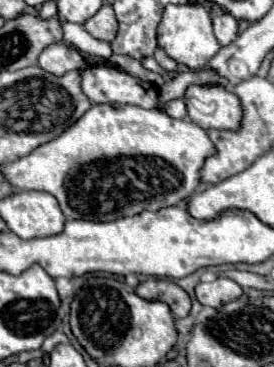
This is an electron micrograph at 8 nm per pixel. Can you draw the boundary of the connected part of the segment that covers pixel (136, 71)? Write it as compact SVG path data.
M111 55L109 57L109 63L113 67L117 67L117 69L121 69L121 71L133 75L133 77L141 77L143 81L149 81L149 83L155 83L155 85L161 85L163 83L163 77L161 75L145 69L139 59L133 59L129 55Z

